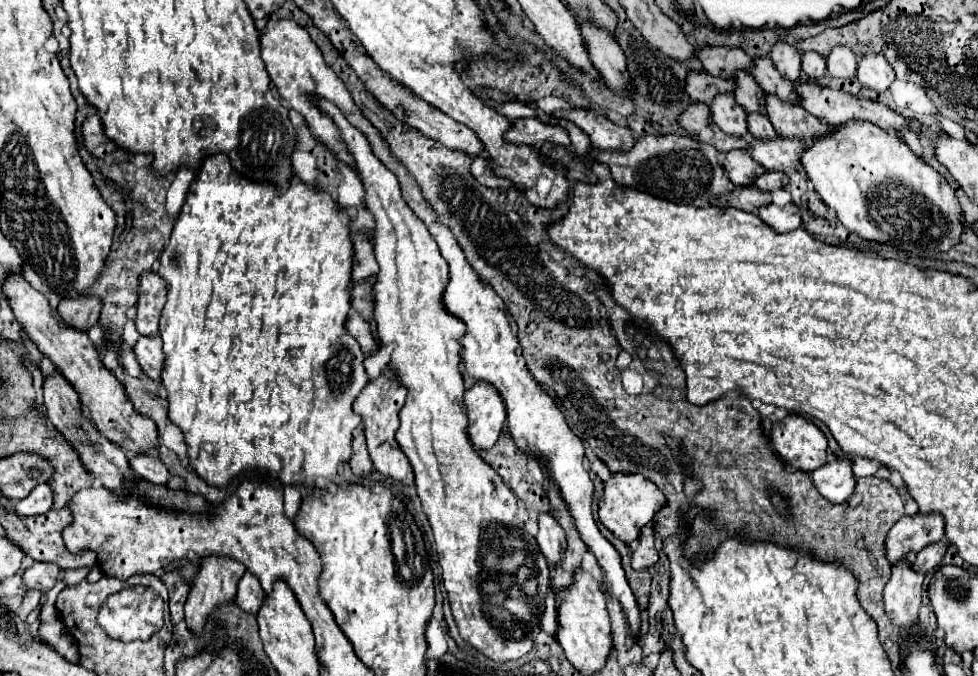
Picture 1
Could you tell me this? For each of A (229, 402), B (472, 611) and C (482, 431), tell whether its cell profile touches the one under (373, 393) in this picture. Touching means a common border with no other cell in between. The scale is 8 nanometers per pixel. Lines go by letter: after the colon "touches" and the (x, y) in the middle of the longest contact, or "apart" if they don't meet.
A: touches (353, 402)
B: touches (399, 424)
C: apart

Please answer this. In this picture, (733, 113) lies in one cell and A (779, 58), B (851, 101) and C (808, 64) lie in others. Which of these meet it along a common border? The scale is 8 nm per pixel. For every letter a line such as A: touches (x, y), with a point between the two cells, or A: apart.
A: apart
B: apart
C: apart

